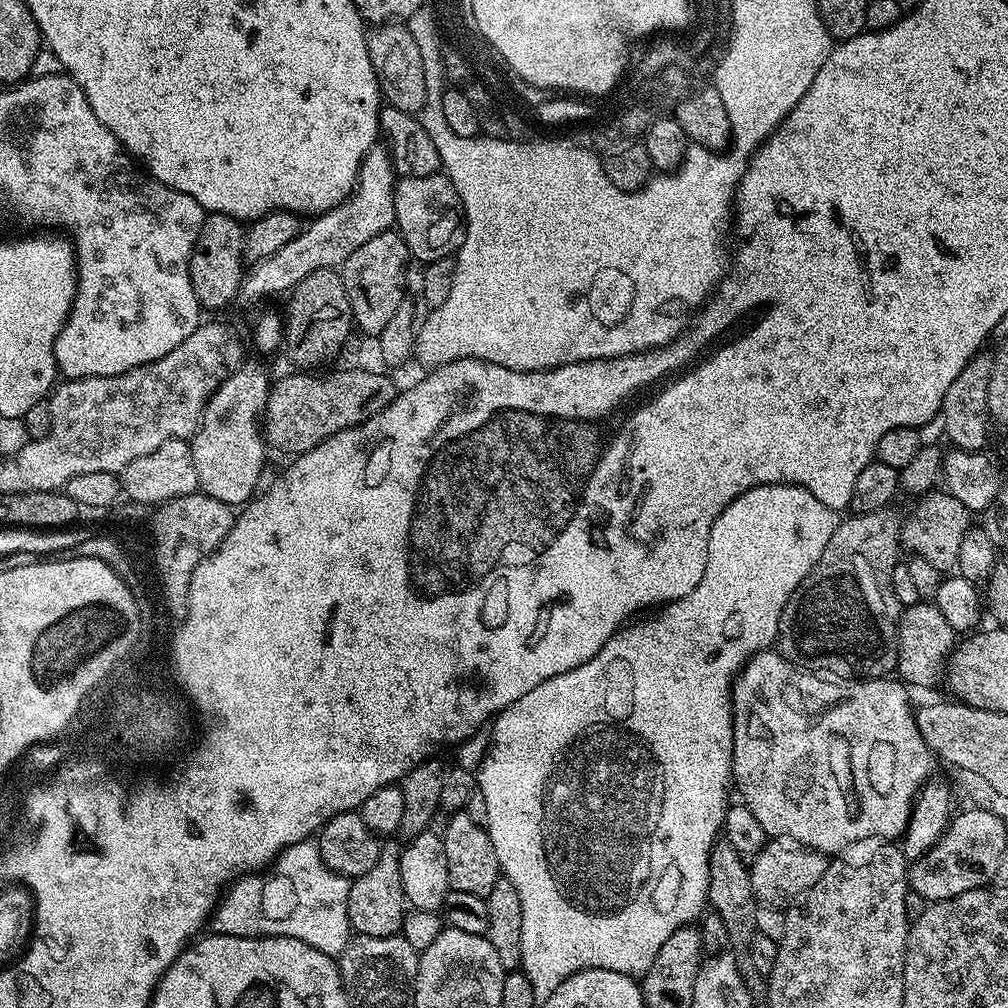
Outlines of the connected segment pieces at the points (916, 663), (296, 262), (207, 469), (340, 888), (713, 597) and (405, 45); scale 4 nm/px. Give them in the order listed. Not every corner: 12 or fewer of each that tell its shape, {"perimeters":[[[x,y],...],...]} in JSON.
{"perimeters":[[[935,603],[900,613],[895,671],[905,685],[945,679],[958,633]],[[387,147],[360,159],[351,196],[255,261],[239,303],[291,293],[396,223]],[[245,362],[191,437],[199,491],[247,505],[261,487],[270,379]],[[306,839],[233,879],[218,936],[298,938],[338,958],[349,877]],[[837,513],[510,702],[478,768],[537,1001],[705,911],[732,685]],[[407,23],[367,37],[381,97],[419,113],[424,55]]]}

